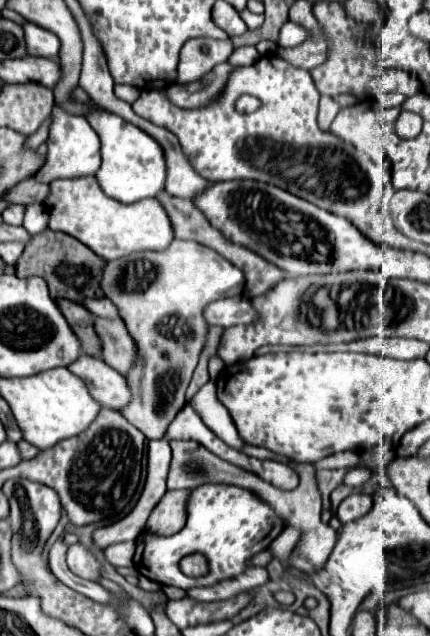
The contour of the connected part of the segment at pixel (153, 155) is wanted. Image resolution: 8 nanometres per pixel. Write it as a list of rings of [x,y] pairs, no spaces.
[[[96,108],[86,114],[86,120],[102,142],[102,166],[100,172],[96,172],[96,178],[100,180],[104,192],[124,204],[132,204],[144,198],[156,198],[166,184],[166,156],[162,146],[158,146],[152,136],[146,136],[138,126],[112,112]]]

